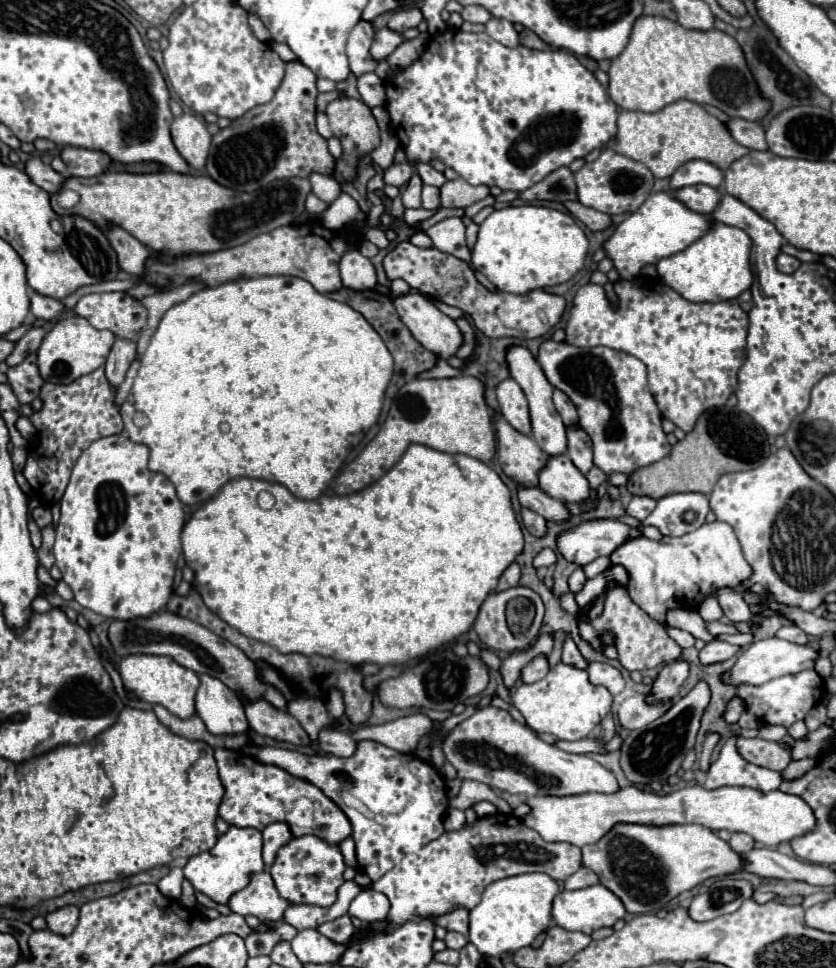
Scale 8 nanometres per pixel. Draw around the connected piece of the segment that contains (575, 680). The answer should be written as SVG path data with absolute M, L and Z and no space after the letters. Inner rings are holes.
M567 663L551 667L551 671L537 683L519 685L513 693L513 705L521 711L527 725L537 733L551 733L557 739L577 741L587 737L587 733L601 723L601 719L611 711L613 695L589 681L585 669L577 669Z

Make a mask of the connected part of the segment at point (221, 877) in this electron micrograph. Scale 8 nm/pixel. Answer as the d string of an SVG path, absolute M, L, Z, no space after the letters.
M229 827L229 831L217 839L211 851L199 853L187 861L187 865L183 867L183 875L195 887L195 891L207 895L215 903L227 905L231 895L247 887L251 881L251 875L263 869L265 869L265 863L261 859L261 831Z

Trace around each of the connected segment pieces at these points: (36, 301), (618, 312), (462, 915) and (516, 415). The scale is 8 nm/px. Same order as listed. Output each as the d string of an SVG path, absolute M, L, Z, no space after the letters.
M31 291L31 313L37 317L37 319L43 319L43 321L55 321L59 319L63 313L65 313L65 305L57 299L51 299L51 297L45 297L45 295L39 295L35 291Z
M617 281L615 293L619 295L619 309L613 309L605 297L601 285L585 285L573 299L573 309L567 321L567 343L575 347L611 347L641 359L649 371L649 389L661 409L677 427L689 433L695 427L697 417L711 407L727 403L729 395L737 389L737 373L745 361L745 337L749 329L749 315L739 307L737 299L719 303L691 303L677 291L661 281L643 281L643 287L635 281Z
M455 909L451 913L433 917L433 923L445 927L447 931L457 931L457 933L467 937L467 931L469 931L469 911L467 909Z
M505 379L495 389L501 415L523 435L531 435L531 421L529 421L529 407L523 389L517 385L515 379Z

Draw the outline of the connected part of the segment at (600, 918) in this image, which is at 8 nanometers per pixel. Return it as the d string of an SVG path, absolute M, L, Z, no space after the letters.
M601 883L585 887L585 889L577 889L577 891L561 891L557 893L555 901L553 901L553 919L559 927L569 929L569 931L581 931L591 935L595 929L601 927L613 927L615 921L625 917L625 907L621 903L621 899L611 893L607 887L603 887Z

